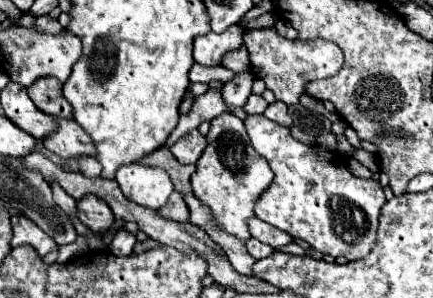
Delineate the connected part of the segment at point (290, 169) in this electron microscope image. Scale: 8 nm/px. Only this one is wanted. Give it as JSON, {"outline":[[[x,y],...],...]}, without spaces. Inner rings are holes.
{"outline":[[[250,115],[244,123],[254,149],[274,171],[272,185],[256,203],[256,217],[286,231],[294,239],[308,241],[326,255],[342,255],[348,261],[364,259],[376,247],[378,217],[386,203],[380,183],[376,179],[354,177],[340,153],[334,157],[334,153],[304,145],[290,135],[290,129],[264,115]]]}

